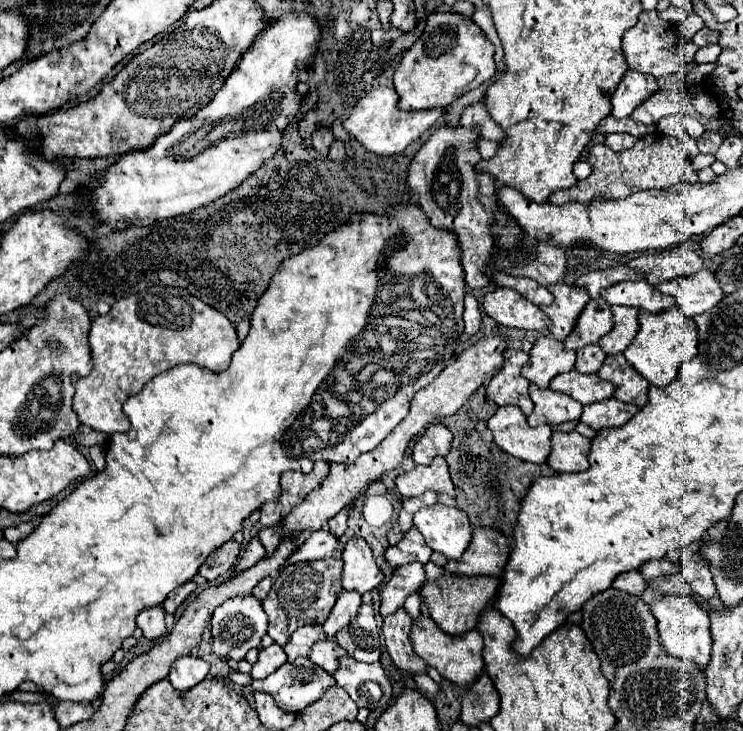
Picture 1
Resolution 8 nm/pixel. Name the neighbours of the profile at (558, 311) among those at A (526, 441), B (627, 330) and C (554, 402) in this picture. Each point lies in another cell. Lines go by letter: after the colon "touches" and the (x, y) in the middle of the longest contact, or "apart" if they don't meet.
A: apart
B: apart
C: apart

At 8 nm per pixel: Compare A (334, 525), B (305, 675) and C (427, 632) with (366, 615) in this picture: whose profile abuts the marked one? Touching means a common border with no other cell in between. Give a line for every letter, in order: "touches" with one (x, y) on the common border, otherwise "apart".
A: apart
B: apart
C: apart

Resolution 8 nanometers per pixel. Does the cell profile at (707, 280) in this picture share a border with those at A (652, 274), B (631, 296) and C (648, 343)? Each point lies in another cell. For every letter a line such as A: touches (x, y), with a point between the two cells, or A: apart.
A: touches (680, 276)
B: touches (666, 293)
C: touches (683, 312)

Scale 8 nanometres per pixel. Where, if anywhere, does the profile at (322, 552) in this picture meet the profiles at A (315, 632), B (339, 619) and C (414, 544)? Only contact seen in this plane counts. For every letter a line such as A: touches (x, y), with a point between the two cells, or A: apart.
A: apart
B: apart
C: apart

